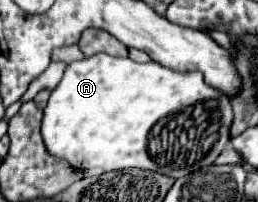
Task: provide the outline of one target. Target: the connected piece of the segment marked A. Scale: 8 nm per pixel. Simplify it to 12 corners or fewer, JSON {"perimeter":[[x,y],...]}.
{"perimeter":[[97,54],[47,102],[75,170],[177,180],[229,144],[201,72]]}

